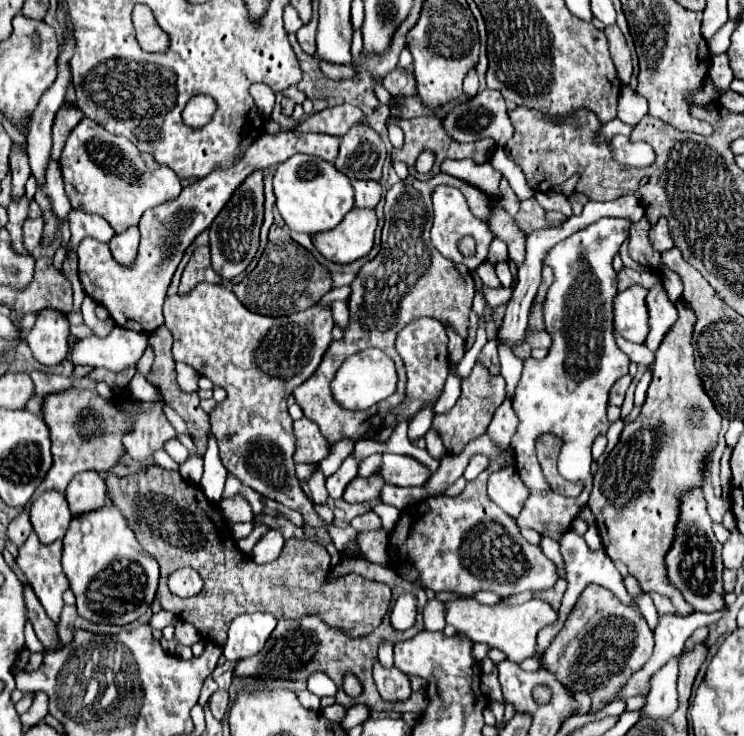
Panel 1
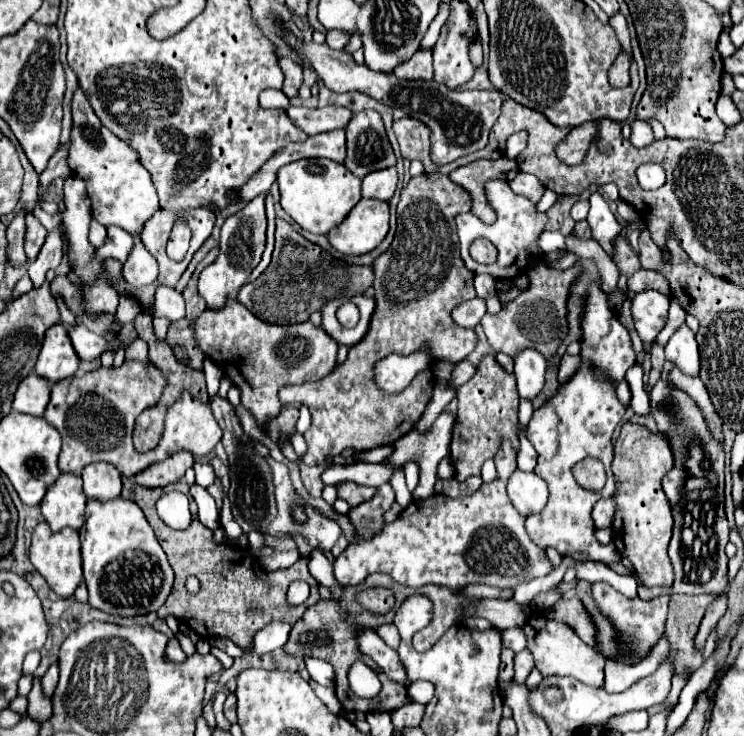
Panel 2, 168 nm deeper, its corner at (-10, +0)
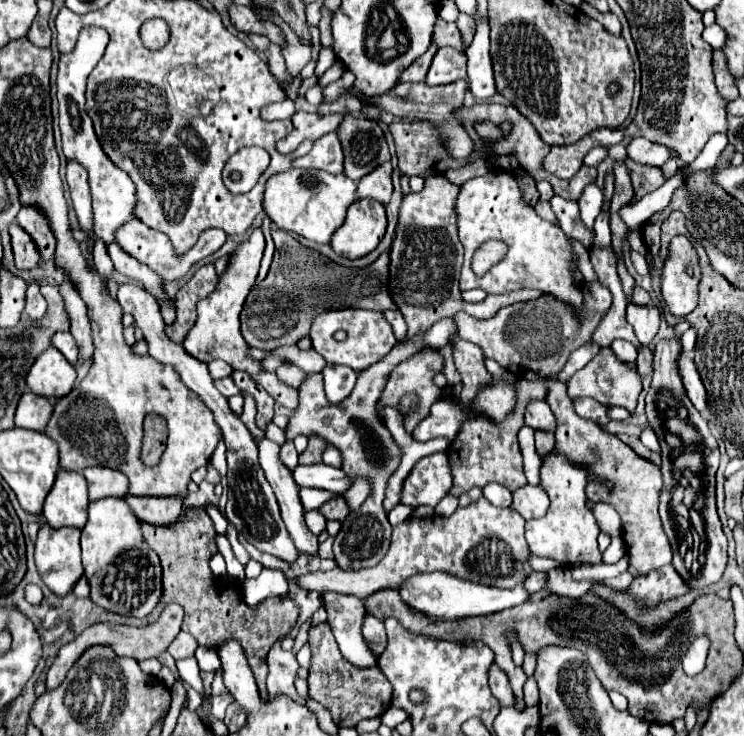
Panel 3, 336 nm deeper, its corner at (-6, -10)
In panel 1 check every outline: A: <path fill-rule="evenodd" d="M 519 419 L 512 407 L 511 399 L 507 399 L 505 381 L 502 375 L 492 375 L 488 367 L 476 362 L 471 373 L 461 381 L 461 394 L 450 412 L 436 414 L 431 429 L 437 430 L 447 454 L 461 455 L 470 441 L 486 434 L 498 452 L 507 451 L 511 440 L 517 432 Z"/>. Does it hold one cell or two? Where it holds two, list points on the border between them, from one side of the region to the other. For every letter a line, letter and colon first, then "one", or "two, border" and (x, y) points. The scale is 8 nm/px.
A: two, border (506, 398), (493, 411), (485, 432)

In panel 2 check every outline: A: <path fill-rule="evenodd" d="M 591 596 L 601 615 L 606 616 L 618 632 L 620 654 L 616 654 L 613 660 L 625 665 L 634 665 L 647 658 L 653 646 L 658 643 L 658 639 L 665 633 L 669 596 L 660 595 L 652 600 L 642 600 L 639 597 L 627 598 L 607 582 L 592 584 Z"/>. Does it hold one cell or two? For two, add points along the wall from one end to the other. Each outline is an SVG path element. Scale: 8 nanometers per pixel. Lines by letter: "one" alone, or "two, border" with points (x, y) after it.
A: one

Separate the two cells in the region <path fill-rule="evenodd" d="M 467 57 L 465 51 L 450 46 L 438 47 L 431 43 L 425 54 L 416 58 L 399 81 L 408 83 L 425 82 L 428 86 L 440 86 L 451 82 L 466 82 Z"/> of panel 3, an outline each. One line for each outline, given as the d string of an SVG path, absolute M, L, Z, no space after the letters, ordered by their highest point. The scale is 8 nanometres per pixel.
M431 43L426 53L416 58L416 61L412 62L412 65L402 72L399 81L408 83L425 82L426 74L428 73L428 69L430 69L430 65L432 65L432 59L436 55L438 48L436 43Z
M450 46L439 47L426 74L428 86L440 86L451 82L466 82L467 57L465 51Z

